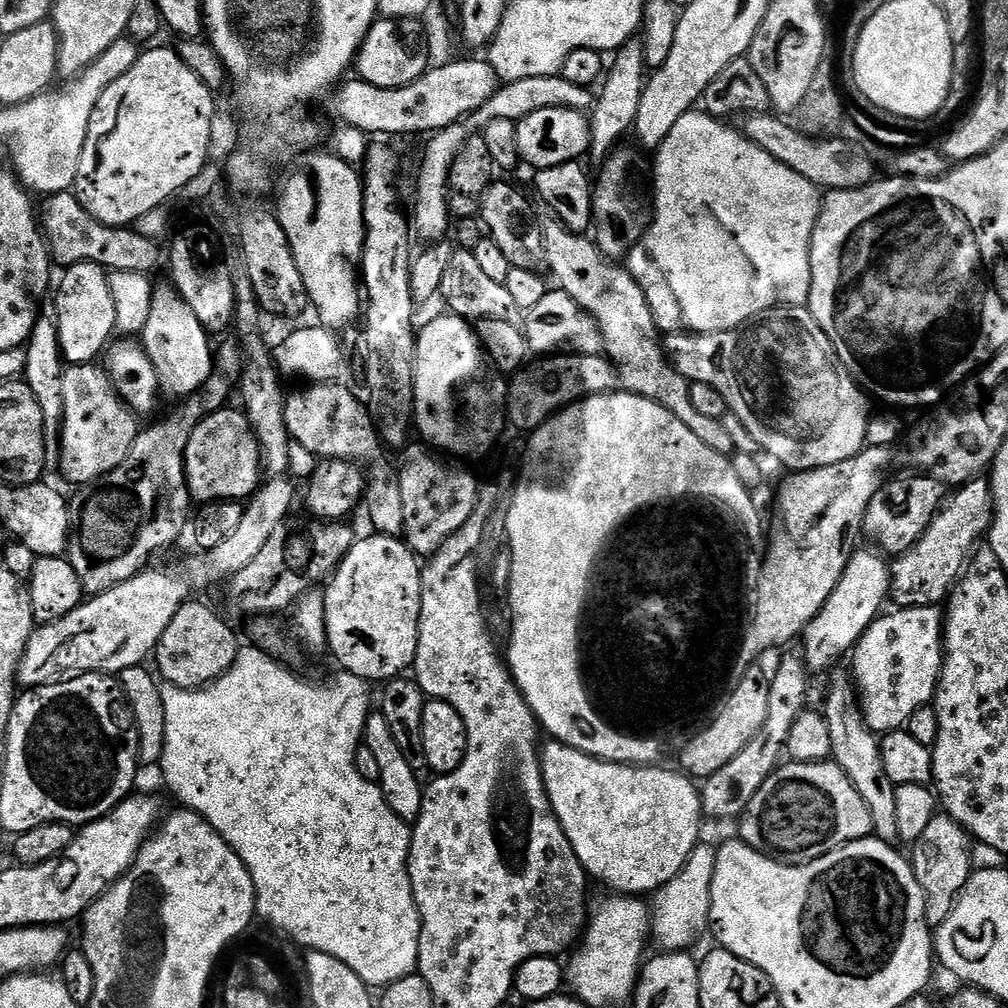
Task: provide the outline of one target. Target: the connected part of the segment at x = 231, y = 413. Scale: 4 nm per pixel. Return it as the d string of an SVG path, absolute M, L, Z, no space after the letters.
M225 406L196 426L187 443L184 472L195 503L201 501L201 505L207 506L226 500L247 501L262 484L260 442L247 415L240 410L235 412L232 406Z

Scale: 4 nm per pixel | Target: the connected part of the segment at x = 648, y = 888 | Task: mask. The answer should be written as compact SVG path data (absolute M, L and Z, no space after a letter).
M559 742L545 743L540 753L548 800L570 846L574 846L574 854L578 854L578 862L582 862L584 871L595 883L597 880L605 884L613 893L637 898L643 897L643 892L655 894L679 874L696 845L701 843L701 789L679 771L660 767L615 764Z

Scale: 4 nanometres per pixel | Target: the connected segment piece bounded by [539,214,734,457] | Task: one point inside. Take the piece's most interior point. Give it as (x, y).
(603, 287)

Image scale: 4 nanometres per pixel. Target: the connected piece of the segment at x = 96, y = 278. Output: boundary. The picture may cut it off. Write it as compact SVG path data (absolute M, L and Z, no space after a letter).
M94 262L74 264L60 280L60 353L68 364L91 364L105 355L117 335L114 294L110 294L109 273Z

